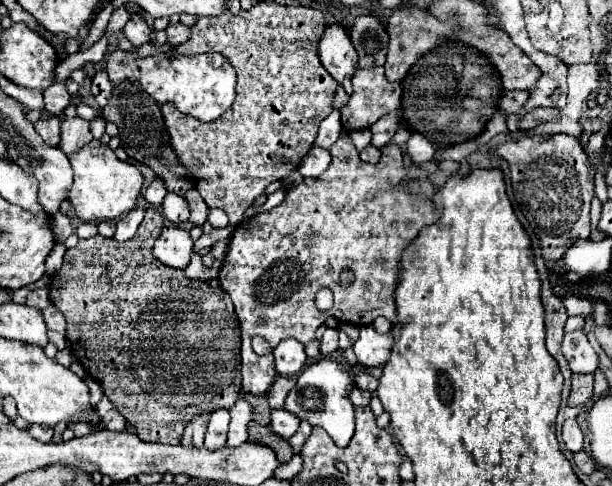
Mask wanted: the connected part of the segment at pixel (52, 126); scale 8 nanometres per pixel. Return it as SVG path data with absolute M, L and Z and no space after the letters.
M42 117L40 121L34 123L36 133L46 141L46 145L50 147L58 147L60 143L60 117Z

